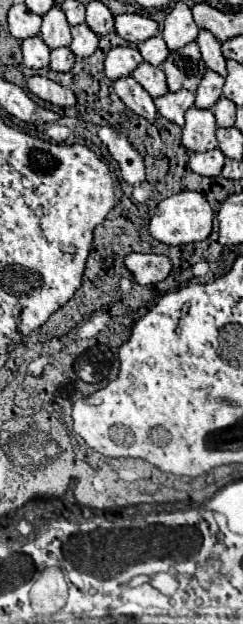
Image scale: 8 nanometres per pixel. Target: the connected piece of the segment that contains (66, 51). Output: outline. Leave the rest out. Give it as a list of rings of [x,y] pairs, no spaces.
[[[59,47],[59,49],[51,49],[51,69],[55,71],[69,71],[75,63],[75,55],[71,53],[69,47]]]

